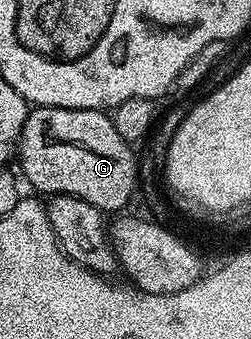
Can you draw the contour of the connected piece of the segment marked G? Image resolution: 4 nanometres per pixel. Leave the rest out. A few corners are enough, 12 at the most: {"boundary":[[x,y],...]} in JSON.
{"boundary":[[34,107],[21,176],[103,214],[130,201],[131,142],[100,109]]}

